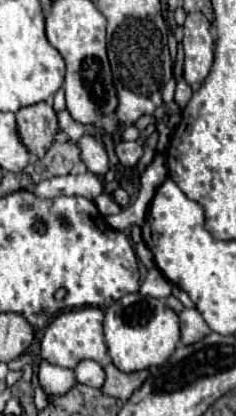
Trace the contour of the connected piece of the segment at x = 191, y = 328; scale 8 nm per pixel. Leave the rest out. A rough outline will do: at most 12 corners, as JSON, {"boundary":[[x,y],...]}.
{"boundary":[[184,308],[180,328],[184,344],[210,332],[198,310]]}

